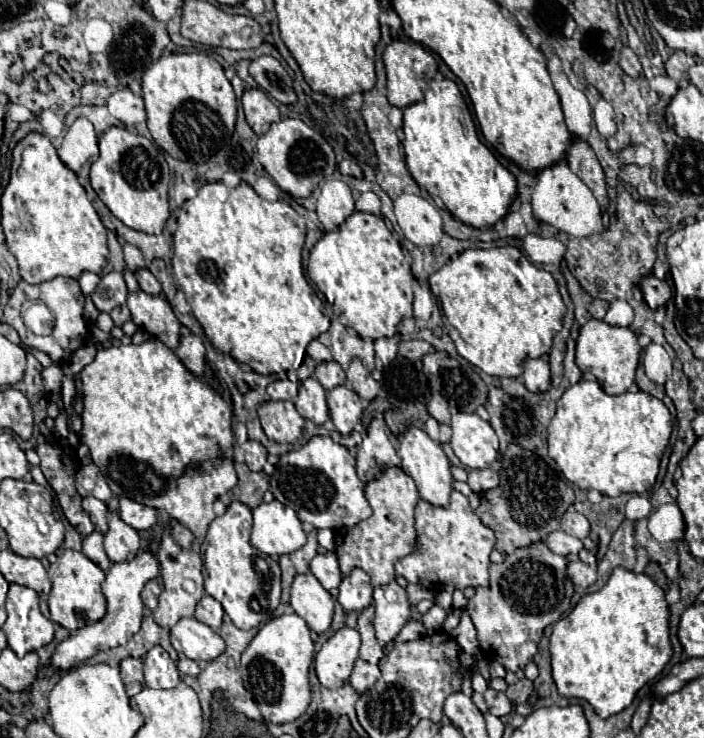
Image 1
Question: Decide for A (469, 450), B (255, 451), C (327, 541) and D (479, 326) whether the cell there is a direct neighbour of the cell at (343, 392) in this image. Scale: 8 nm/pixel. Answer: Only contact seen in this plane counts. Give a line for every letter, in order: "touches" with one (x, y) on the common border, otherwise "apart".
A: apart
B: apart
C: apart
D: apart

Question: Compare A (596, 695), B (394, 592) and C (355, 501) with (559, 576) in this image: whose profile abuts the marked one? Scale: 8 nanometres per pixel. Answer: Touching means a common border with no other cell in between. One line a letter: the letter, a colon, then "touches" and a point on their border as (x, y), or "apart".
A: touches (563, 616)
B: apart
C: apart

